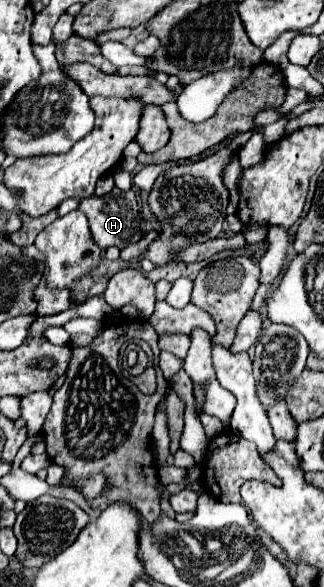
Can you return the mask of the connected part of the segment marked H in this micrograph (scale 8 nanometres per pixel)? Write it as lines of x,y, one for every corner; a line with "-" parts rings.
114,188
112,192
108,192
102,198
84,198
80,202
80,210
88,216
90,222
90,232
92,232
92,240
100,250
106,250
110,246
116,246
120,250
124,250
126,246
138,242
142,238
142,230
140,230
140,212
138,212
138,202
136,202
136,194
132,190
122,192
120,188

